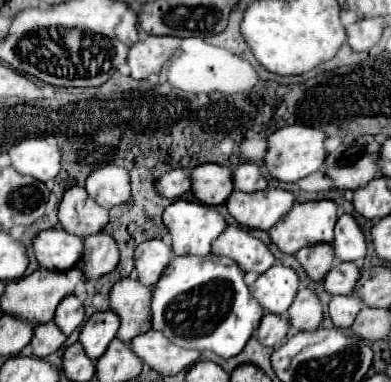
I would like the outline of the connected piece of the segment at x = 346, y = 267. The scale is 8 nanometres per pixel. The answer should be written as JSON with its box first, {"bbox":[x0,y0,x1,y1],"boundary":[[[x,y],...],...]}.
{"bbox":[323,262,361,294],"boundary":[[[337,262],[333,264],[331,272],[327,272],[327,278],[323,278],[323,288],[327,294],[351,294],[355,282],[359,280],[361,268],[353,262]]]}

